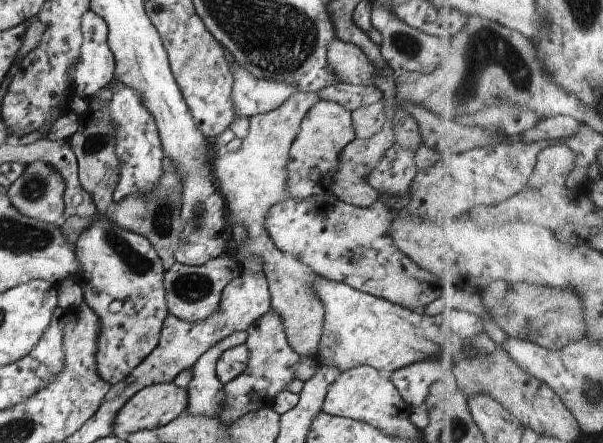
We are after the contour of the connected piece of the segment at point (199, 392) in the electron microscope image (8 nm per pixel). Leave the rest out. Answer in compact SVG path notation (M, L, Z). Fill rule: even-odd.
M236 331L223 339L220 339L216 344L213 344L206 352L202 353L202 356L198 357L198 360L191 366L191 379L188 382L188 386L185 388L187 392L187 403L184 413L188 413L190 416L205 416L205 417L218 417L221 412L223 397L223 384L215 377L215 364L218 357L222 352L230 347L241 345L245 342L247 332Z

